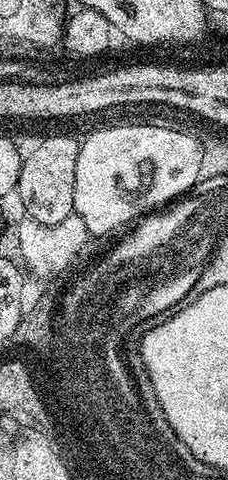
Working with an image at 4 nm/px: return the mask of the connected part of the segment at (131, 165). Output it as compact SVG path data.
M120 123L117 127L100 127L97 131L92 131L88 136L83 136L80 152L78 153L78 169L74 173L74 205L76 206L75 214L82 217L86 225L89 236L108 235L111 231L116 231L119 227L127 228L135 224L141 217L163 208L164 202L169 195L175 195L177 191L191 192L196 184L202 178L200 166L202 165L204 151L200 143L192 135L187 135L184 131L175 131L172 127L159 127L156 123Z

